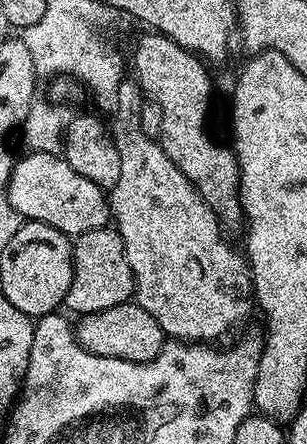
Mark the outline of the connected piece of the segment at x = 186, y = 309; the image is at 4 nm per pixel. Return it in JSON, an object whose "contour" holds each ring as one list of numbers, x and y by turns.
{"contour":[[124,77,109,118,121,157,121,174,109,193,109,206,135,278,133,299,174,340,219,341,231,327,246,321,251,307,253,311,251,268,246,258,231,248,219,219,189,177,173,165,162,145,141,129,144,102,139,84]]}

